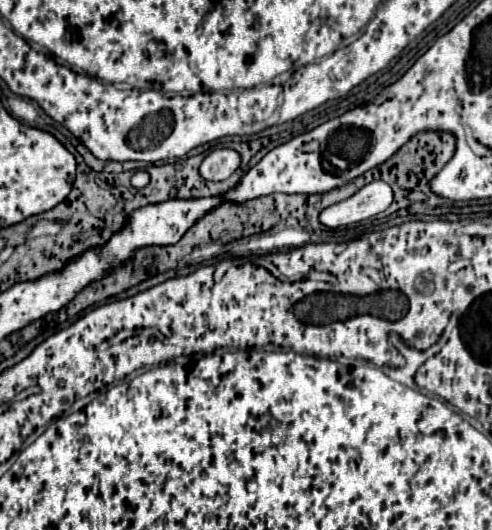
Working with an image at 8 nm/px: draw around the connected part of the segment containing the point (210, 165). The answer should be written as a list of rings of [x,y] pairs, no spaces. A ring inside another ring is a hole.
[[[218,148],[204,158],[200,174],[204,180],[226,180],[234,170],[238,170],[238,166],[240,166],[240,154],[236,150]]]

